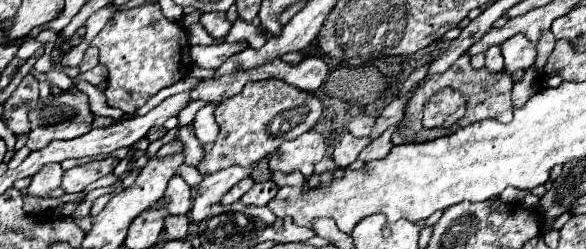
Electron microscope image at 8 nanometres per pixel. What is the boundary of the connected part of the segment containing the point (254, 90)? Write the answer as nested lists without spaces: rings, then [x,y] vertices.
[[[284,80],[248,82],[240,94],[216,106],[214,118],[220,126],[220,134],[212,150],[198,164],[198,170],[200,174],[212,174],[232,164],[250,166],[262,158],[262,146],[280,146],[282,142],[296,140],[318,122],[320,114],[322,104],[314,94],[296,90],[296,86]]]

